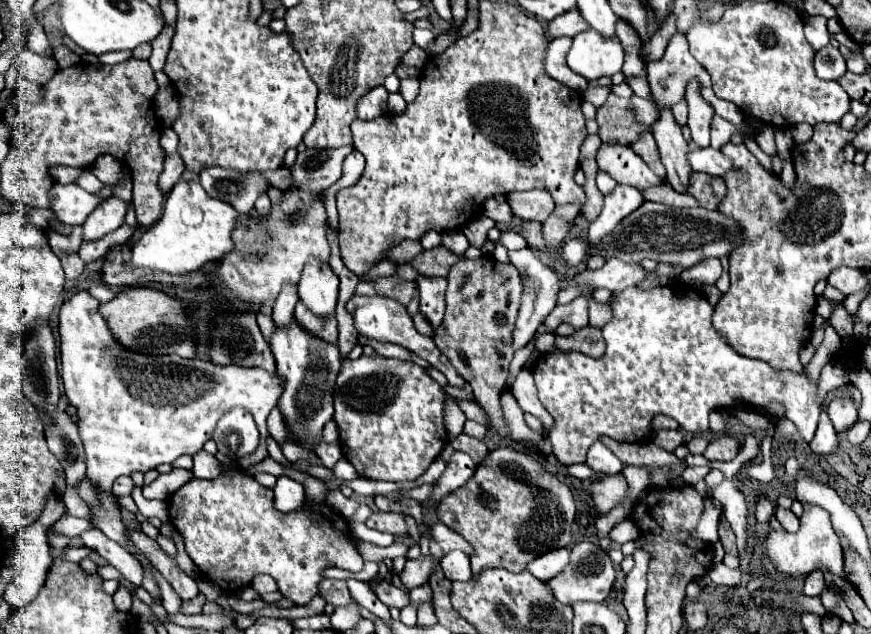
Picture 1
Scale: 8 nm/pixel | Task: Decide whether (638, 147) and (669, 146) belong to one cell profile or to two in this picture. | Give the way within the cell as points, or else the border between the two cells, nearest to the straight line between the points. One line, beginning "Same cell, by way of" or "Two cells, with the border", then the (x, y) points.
Two cells, with the border (652, 132), (659, 148), (662, 164), (665, 166), (667, 172), (665, 179)

